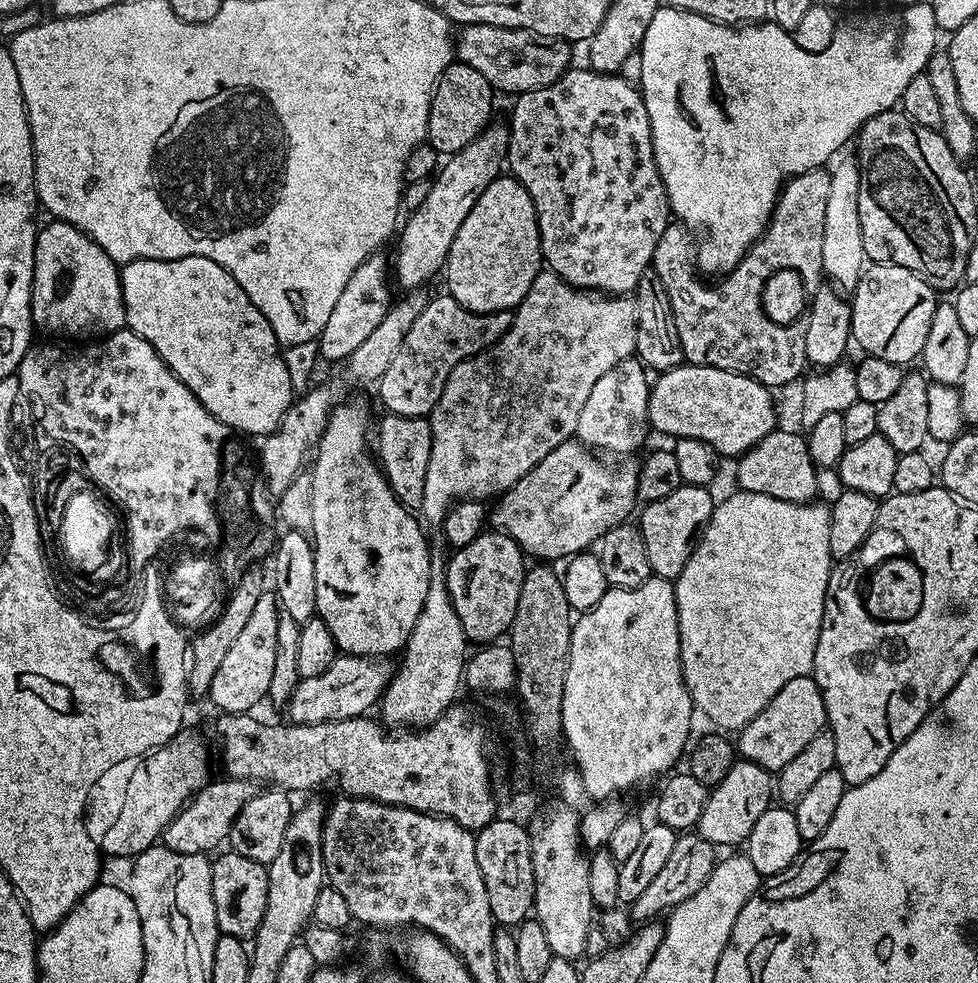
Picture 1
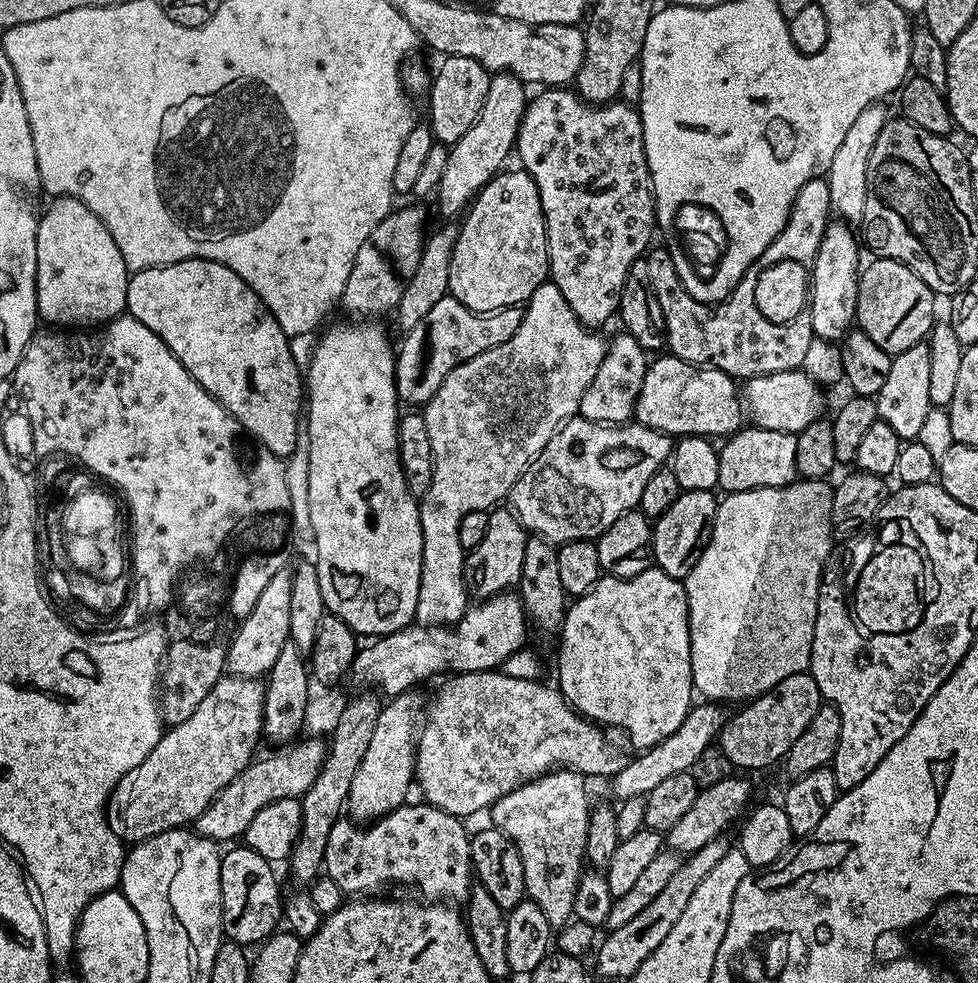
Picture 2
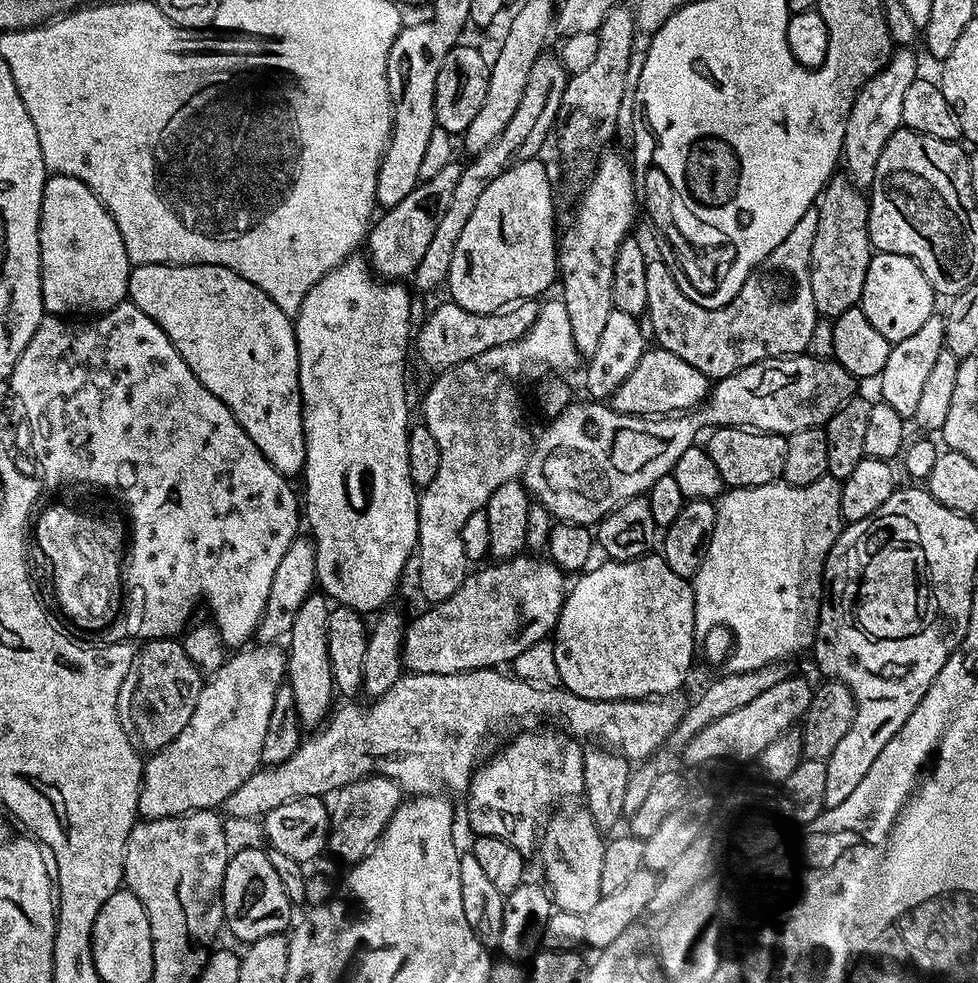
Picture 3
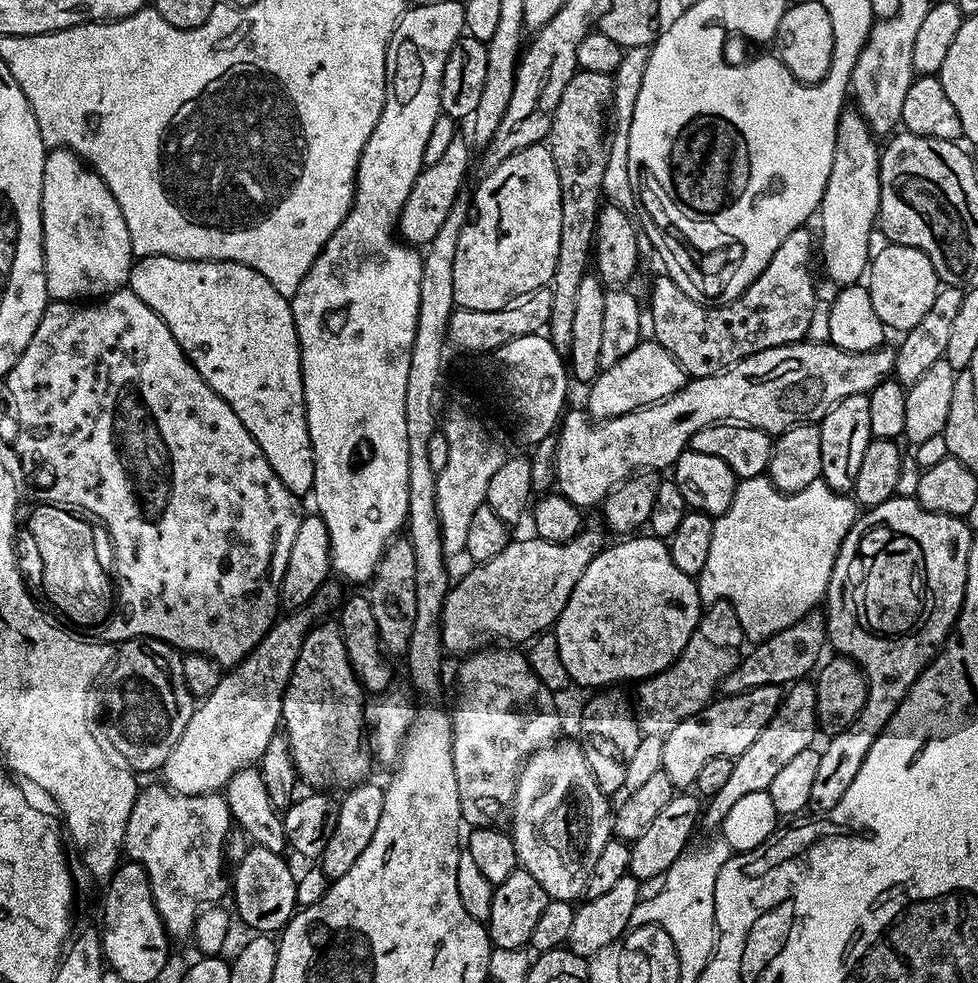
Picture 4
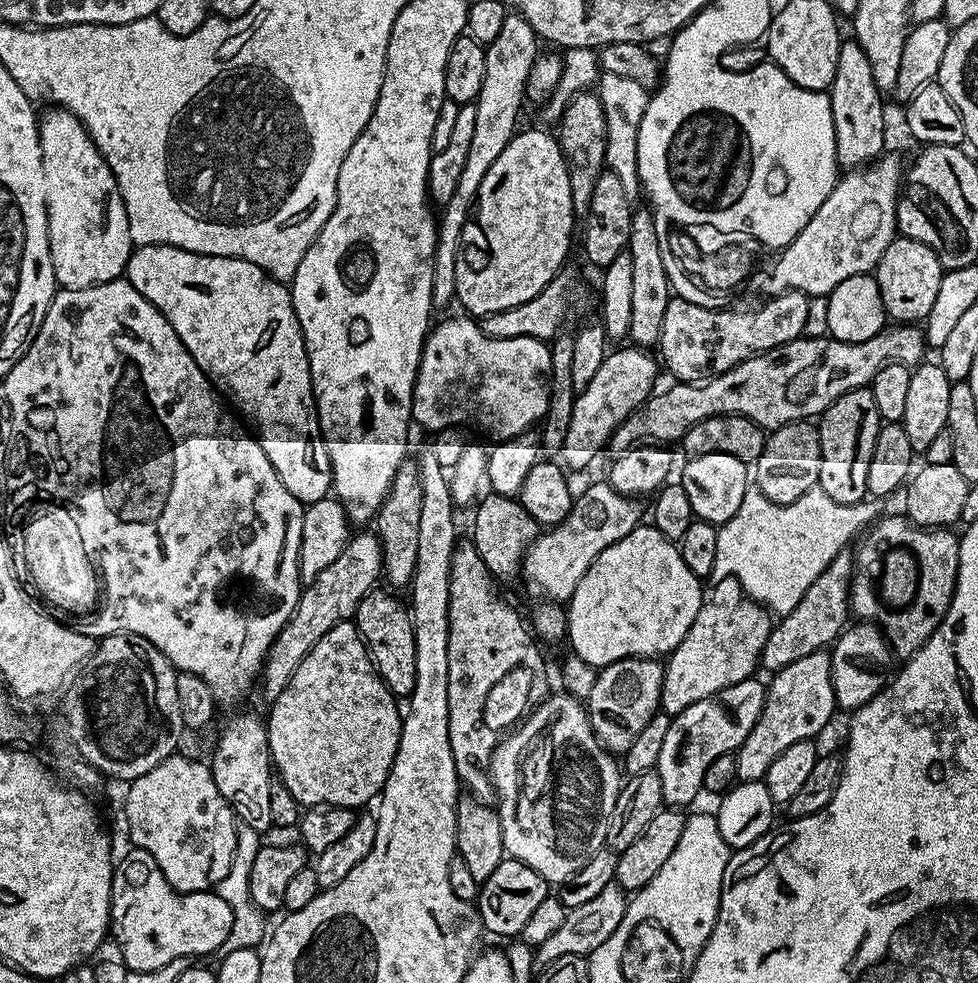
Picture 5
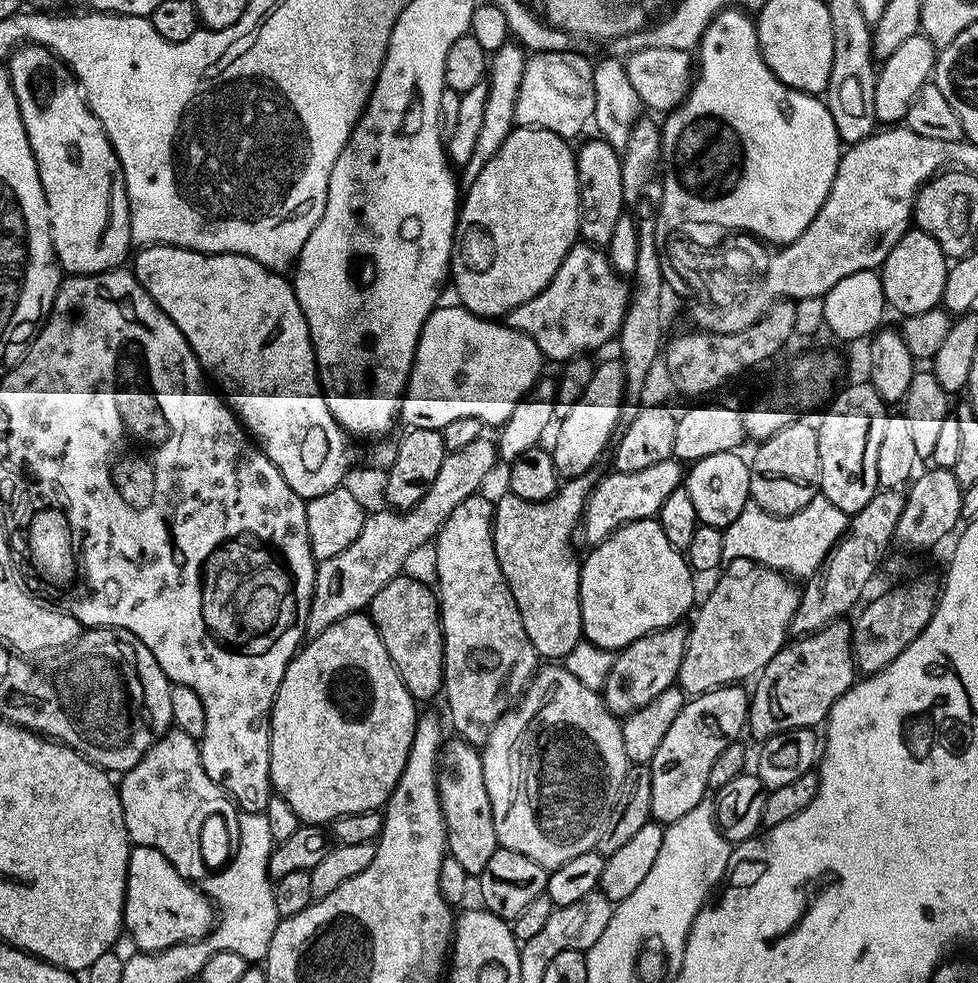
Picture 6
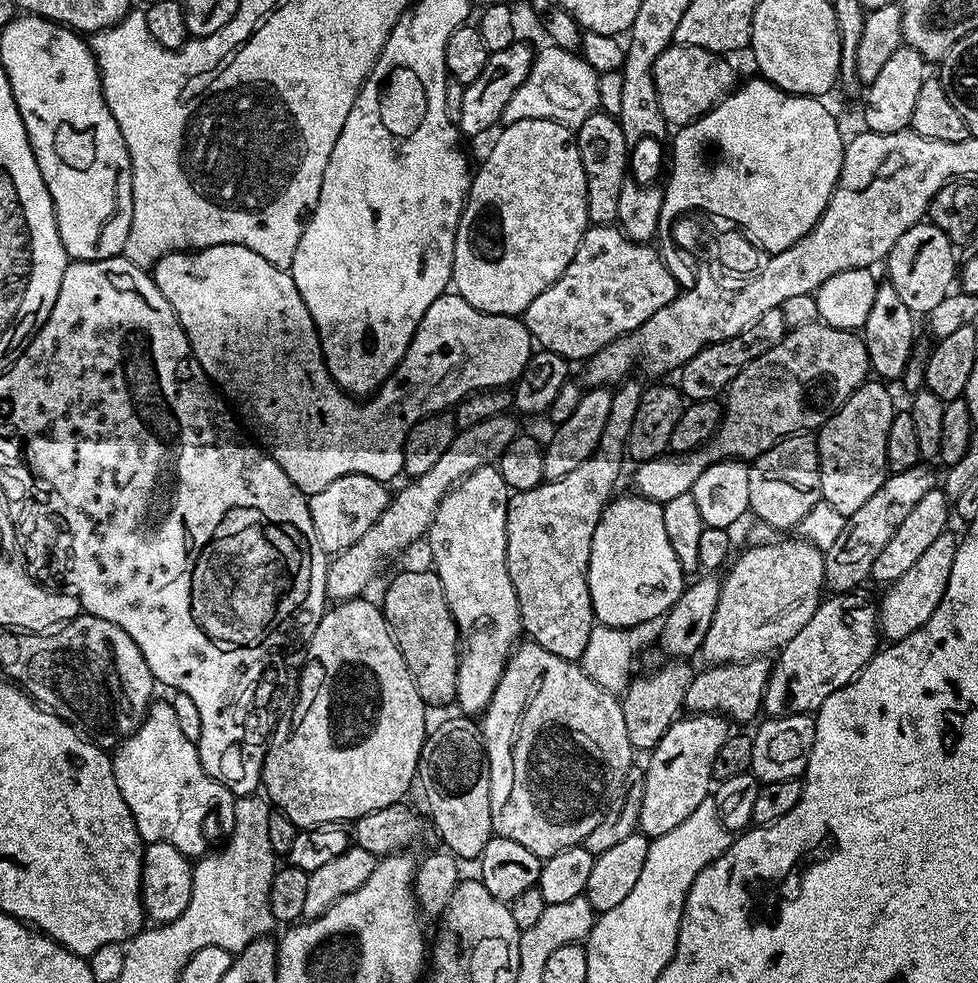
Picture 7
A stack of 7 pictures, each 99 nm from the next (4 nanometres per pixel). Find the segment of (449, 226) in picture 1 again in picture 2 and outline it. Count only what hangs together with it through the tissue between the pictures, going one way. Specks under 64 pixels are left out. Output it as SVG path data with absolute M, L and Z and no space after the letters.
M498 72L492 76L490 90L486 90L482 114L478 114L474 126L470 126L470 130L466 130L466 134L462 134L462 138L458 138L458 142L448 148L446 170L434 193L437 210L448 216L444 218L459 217L475 200L476 195L507 165L504 163L507 162L508 155L513 155L516 135L529 99L529 89L517 76L510 72Z

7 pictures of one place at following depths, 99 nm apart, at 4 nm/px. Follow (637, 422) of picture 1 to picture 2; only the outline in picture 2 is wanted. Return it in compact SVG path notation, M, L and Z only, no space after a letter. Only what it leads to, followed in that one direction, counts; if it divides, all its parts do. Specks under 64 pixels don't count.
M621 331L620 336L607 341L602 366L598 366L598 374L594 374L594 382L582 394L579 415L595 424L626 424L633 419L636 411L636 399L646 378L646 370L650 363L649 353L645 352L629 332Z

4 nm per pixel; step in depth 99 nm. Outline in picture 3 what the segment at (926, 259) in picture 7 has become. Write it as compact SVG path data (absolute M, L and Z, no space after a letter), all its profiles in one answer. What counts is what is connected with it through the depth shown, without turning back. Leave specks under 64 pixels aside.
M876 252L866 270L866 282L862 286L859 308L870 318L870 326L890 342L910 338L914 330L920 329L922 322L934 314L932 308L938 301L937 293L932 291L926 274L919 266L902 254Z

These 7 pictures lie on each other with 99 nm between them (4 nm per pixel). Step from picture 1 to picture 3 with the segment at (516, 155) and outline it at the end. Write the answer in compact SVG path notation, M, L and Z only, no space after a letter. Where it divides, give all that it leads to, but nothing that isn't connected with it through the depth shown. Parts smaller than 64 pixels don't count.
M605 151L596 164L596 171L583 185L584 193L576 204L576 213L558 240L558 280L561 285L564 283L562 299L570 318L570 334L574 334L576 355L580 358L594 354L610 319L614 258L618 256L618 246L633 231L638 220L633 165L625 153L624 157L622 153L612 151Z

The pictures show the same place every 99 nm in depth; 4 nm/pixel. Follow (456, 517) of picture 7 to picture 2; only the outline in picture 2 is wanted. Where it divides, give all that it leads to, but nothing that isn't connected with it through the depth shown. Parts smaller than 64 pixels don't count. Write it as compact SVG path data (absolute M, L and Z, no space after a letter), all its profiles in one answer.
M553 770L531 784L510 790L490 809L491 827L505 832L514 846L518 846L527 899L538 905L556 930L573 919L574 898L586 864L584 847L590 803L584 784L587 784L585 777L578 772Z

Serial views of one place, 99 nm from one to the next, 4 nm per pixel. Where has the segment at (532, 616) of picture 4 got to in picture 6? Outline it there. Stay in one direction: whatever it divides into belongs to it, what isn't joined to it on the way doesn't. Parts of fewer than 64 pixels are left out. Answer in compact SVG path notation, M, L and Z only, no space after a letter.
M675 458L663 460L655 466L648 466L646 470L634 472L612 470L609 473L609 476L595 481L592 493L588 495L584 514L580 518L578 528L582 536L584 532L584 540L588 546L600 544L623 524L659 517L662 502L666 502L666 498L670 498L670 494L674 494L674 490L681 487L686 480L685 465Z

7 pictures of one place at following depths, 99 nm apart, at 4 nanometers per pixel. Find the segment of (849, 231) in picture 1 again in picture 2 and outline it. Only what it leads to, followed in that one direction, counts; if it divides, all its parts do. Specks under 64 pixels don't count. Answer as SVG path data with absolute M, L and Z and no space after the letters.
M883 103L872 104L866 110L862 110L862 114L858 114L854 126L850 126L846 139L842 141L842 146L838 146L834 154L834 162L830 162L826 173L833 213L841 221L852 226L860 226L864 222L870 154L874 154L874 142L878 142L878 134L882 134L882 126L886 126L890 118L890 112L887 112L884 107Z

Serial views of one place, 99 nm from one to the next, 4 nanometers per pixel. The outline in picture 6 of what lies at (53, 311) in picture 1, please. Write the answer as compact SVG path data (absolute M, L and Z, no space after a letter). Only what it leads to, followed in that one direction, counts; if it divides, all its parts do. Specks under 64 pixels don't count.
M25 43L7 57L6 67L12 80L18 110L22 114L30 150L36 159L42 190L46 194L52 223L52 248L56 252L57 264L65 273L73 276L93 276L121 267L129 259L128 248L133 247L128 195L124 189L122 166L106 130L102 130L102 122L98 122L98 118L88 109L79 83L68 65L50 49L40 44Z

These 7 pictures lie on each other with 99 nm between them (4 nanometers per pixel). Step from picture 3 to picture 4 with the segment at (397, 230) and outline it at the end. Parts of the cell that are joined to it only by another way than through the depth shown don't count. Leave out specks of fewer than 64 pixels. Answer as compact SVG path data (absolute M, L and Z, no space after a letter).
M456 135L450 142L446 154L442 154L442 158L438 158L438 162L427 165L418 174L418 178L414 182L414 186L400 211L400 222L398 225L399 235L409 245L428 245L434 238L434 234L438 234L442 222L446 222L446 214L450 214L454 202L461 199L462 192L460 192L460 187L463 186L464 179L468 176L469 141L465 140L463 140L463 135Z

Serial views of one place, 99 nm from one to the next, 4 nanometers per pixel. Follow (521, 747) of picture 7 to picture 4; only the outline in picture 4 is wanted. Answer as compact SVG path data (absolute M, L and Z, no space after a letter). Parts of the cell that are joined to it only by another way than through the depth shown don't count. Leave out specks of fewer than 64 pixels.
M561 738L525 759L512 803L510 835L519 867L534 874L549 898L576 902L585 895L590 870L602 846L614 836L614 808L608 800L609 793L598 786L588 754L579 743Z

